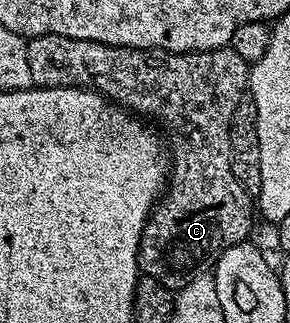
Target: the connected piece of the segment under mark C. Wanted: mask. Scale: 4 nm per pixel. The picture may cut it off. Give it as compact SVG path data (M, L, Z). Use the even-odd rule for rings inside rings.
M56 34L30 39L27 50L29 76L35 86L78 86L81 90L93 90L103 95L106 101L130 110L132 115L147 120L155 118L154 125L161 131L169 151L169 177L159 201L147 217L141 236L139 268L146 277L178 292L194 278L210 275L227 248L252 237L253 198L233 172L229 140L233 112L237 104L244 101L249 90L249 62L240 51L226 45L216 50L198 50L192 54L169 54L158 50L110 46Z

